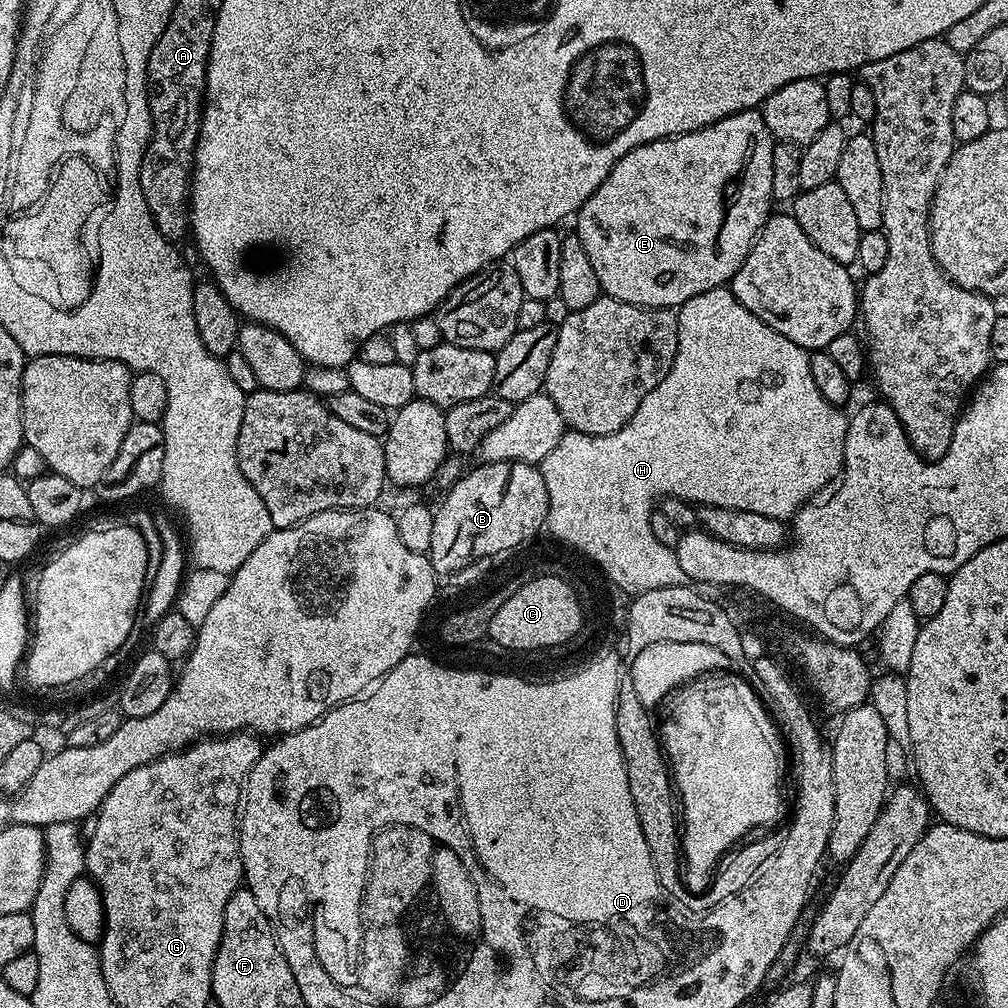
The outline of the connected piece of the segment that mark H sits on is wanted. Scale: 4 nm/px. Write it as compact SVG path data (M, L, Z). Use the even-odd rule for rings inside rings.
M728 286L706 290L706 294L698 294L698 298L690 298L685 304L681 304L676 312L676 325L678 342L674 362L666 378L662 378L662 382L658 382L658 386L650 390L646 398L642 398L642 406L634 410L634 418L630 418L630 422L626 422L622 430L605 436L587 436L581 432L565 431L558 446L554 446L554 450L550 450L550 454L546 454L546 458L540 461L538 467L546 482L548 495L546 528L549 533L576 540L580 536L580 516L584 516L584 508L596 508L596 512L604 508L604 514L588 514L588 522L582 522L582 530L586 530L586 524L610 524L610 520L639 518L644 520L644 536L654 536L654 530L650 530L650 524L646 524L646 520L650 520L653 514L653 509L648 508L648 499L651 496L656 496L655 498L678 496L693 506L713 504L719 508L750 510L754 514L766 514L770 518L787 521L815 497L812 496L815 492L820 492L827 486L828 479L832 475L835 477L841 471L849 417L843 416L840 413L843 411L837 405L826 402L826 398L818 394L818 386L814 386L814 377L810 374L809 353L805 349L799 348L794 342L778 334L774 326L766 326L762 318L750 314L750 310L746 310L746 306L738 302L738 298Z

